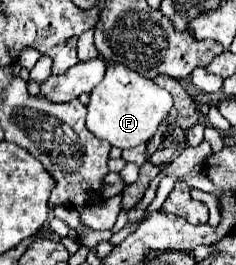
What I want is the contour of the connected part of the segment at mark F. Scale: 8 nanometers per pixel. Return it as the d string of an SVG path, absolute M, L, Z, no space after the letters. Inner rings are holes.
M109 63L105 79L91 91L87 105L87 127L97 137L111 141L111 145L129 149L139 143L147 143L155 135L159 123L167 117L171 107L171 93L159 87L153 79L143 77L141 73L127 69L125 65Z

